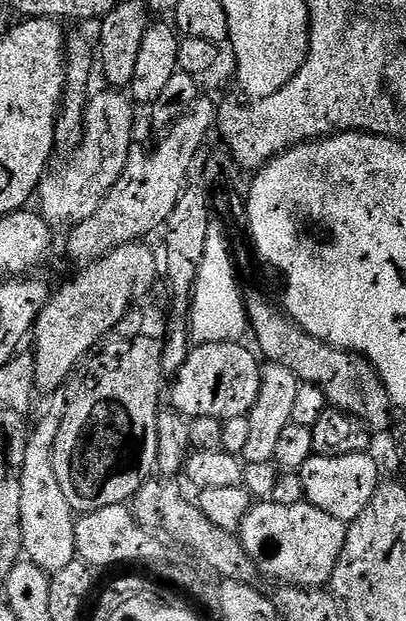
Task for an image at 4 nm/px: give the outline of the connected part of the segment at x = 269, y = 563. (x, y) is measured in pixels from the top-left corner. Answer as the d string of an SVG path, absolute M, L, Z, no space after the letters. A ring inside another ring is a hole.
M259 500L245 516L237 536L243 541L245 552L265 579L272 578L275 584L323 588L337 568L337 560L347 539L347 526L341 520L321 512L306 500L299 502L273 502Z

